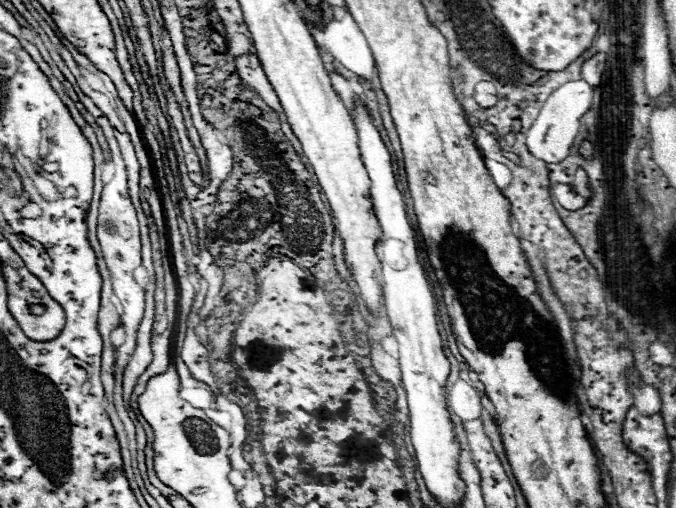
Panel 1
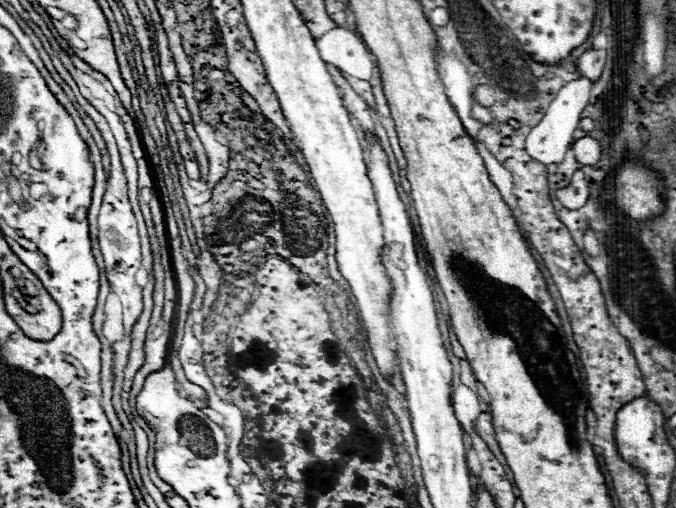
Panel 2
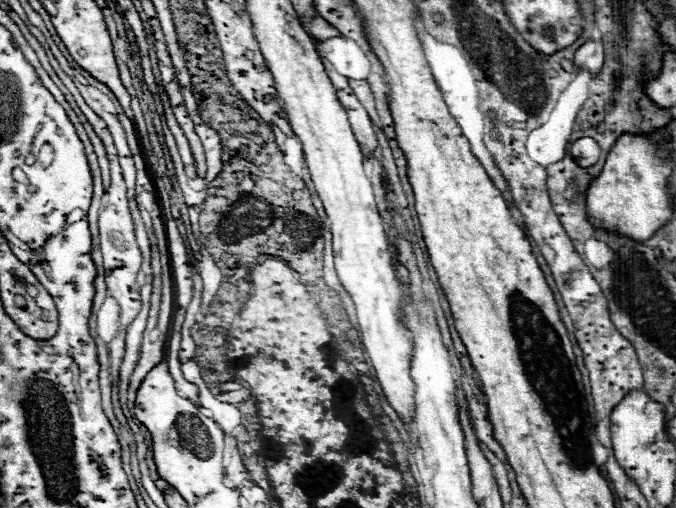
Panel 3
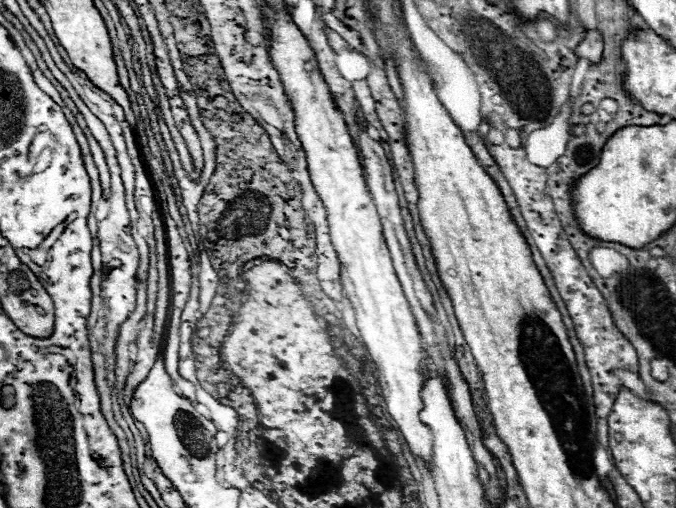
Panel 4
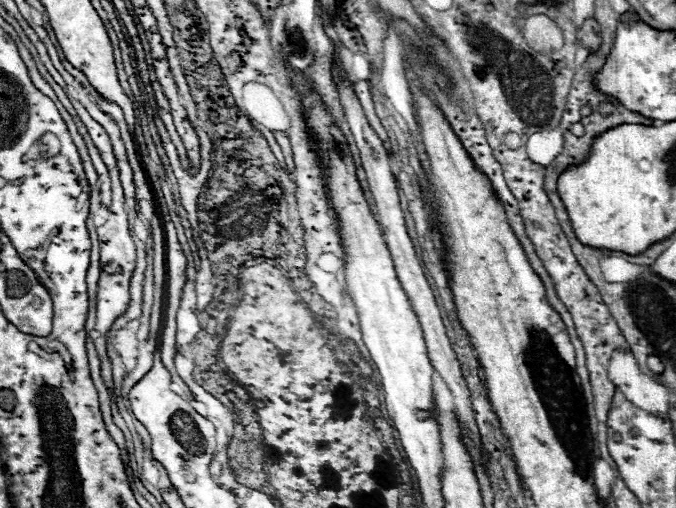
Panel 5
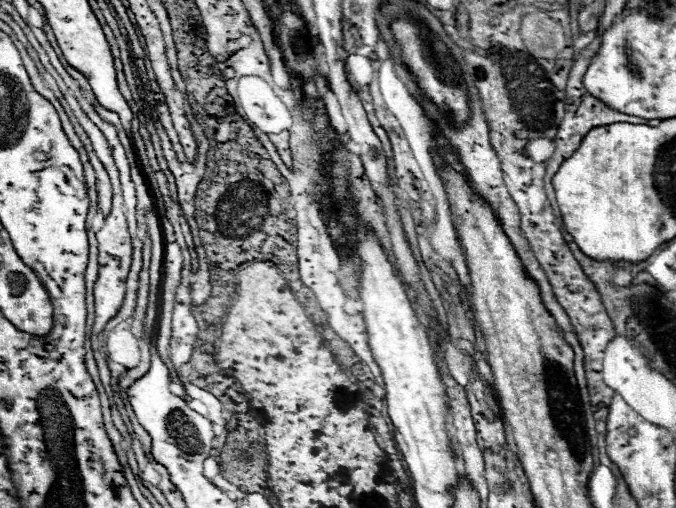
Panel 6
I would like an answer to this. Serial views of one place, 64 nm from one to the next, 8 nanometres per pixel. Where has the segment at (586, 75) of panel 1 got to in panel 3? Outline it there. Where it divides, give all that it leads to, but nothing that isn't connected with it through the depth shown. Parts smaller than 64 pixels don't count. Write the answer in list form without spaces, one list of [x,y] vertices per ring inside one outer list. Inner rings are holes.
[[[586,42],[584,46],[580,46],[576,50],[574,64],[578,68],[586,68],[594,76],[594,74],[600,72],[600,68],[604,64],[604,58],[606,58],[606,52],[604,52],[602,44],[598,44],[598,42]]]

